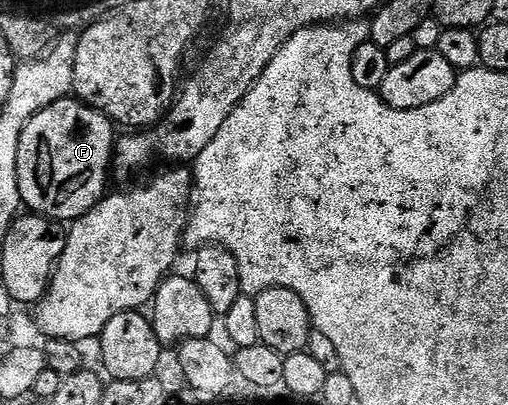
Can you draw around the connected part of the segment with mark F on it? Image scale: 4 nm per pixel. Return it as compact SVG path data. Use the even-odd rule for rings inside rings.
M67 97L48 105L24 129L16 157L18 188L23 204L43 219L73 221L107 194L106 173L112 169L115 124L105 115Z

